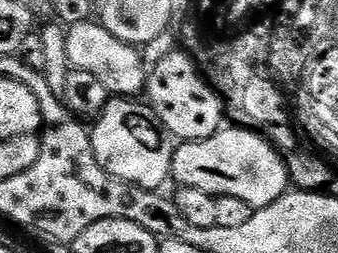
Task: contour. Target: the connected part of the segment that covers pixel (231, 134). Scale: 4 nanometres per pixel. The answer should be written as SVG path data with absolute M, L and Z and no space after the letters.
M225 126L206 140L186 140L173 153L172 179L182 188L207 190L212 196L243 198L254 210L271 206L290 191L285 158L264 136L240 126Z

